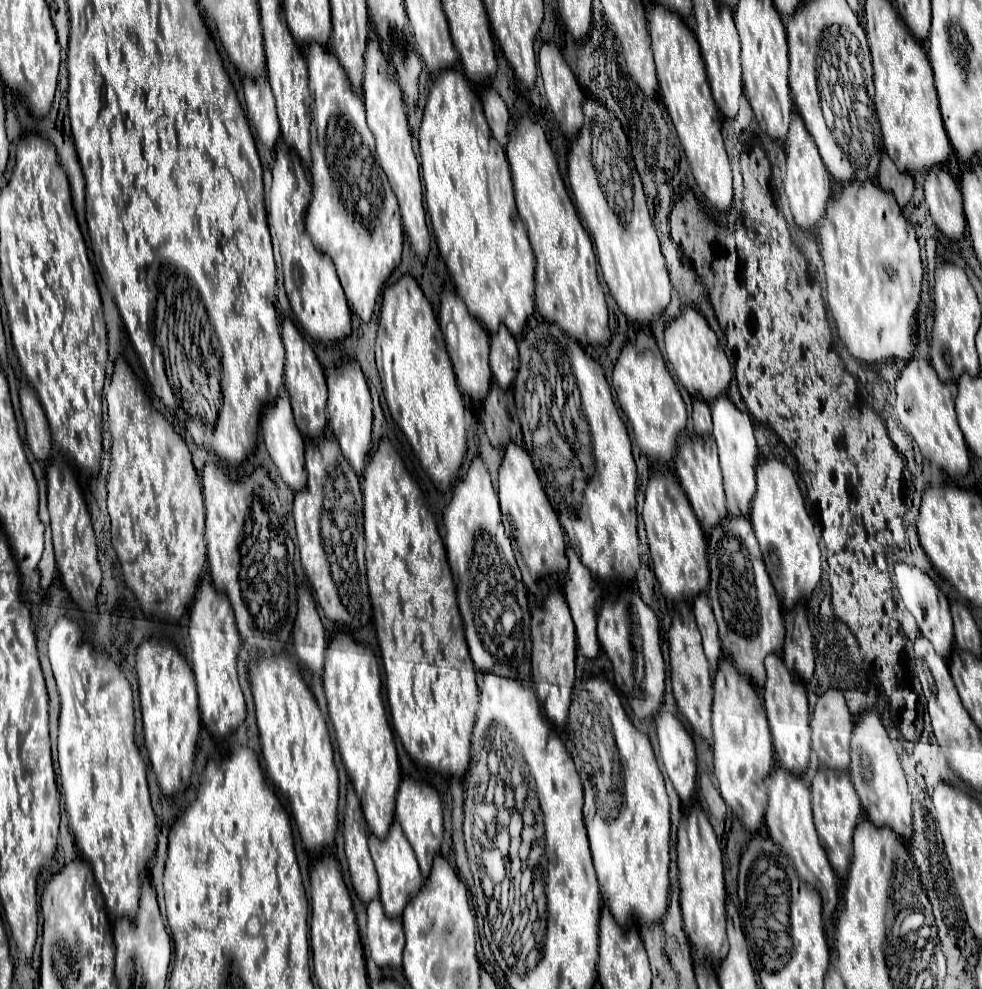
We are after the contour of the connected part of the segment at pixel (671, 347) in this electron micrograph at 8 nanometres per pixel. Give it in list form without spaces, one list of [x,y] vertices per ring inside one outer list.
[[[691,305],[683,307],[673,323],[665,329],[665,349],[669,363],[673,365],[679,381],[695,399],[711,401],[727,391],[731,381],[731,365],[725,351],[719,345],[717,335],[709,327],[707,319]]]

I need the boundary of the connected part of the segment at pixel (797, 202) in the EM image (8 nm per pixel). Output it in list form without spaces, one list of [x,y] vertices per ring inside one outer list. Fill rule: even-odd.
[[[799,113],[791,115],[791,127],[785,141],[785,155],[787,155],[787,175],[785,175],[785,193],[789,197],[789,205],[795,217],[795,223],[803,229],[809,229],[819,223],[819,219],[825,213],[827,199],[831,195],[831,175],[825,171],[825,165],[821,161],[819,149],[805,129],[805,123]]]

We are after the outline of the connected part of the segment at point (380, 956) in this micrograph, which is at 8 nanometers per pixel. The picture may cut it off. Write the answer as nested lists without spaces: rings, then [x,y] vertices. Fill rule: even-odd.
[[[381,899],[367,905],[367,947],[379,967],[401,967],[405,949],[405,931],[399,917],[389,919]]]

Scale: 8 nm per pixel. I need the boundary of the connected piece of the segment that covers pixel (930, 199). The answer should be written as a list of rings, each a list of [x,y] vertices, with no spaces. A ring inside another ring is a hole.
[[[931,167],[923,181],[925,201],[939,231],[949,239],[961,239],[965,233],[963,199],[955,179],[943,167]]]

